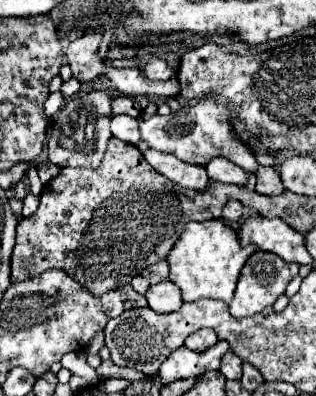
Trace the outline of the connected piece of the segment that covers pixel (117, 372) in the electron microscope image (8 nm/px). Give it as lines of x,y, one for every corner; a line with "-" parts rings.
104,360
98,368
96,368
98,376
100,378
126,378
126,380
138,380
138,378
146,378
144,374
132,370
132,368
122,368
122,366
116,366
112,360

